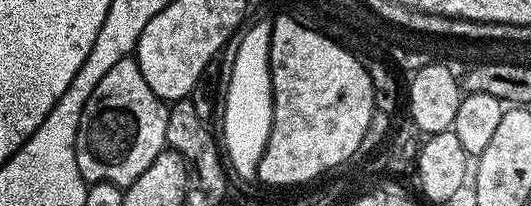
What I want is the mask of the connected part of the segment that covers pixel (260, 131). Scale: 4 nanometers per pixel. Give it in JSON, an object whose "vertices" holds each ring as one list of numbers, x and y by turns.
{"vertices":[[271,20,260,21,257,25,249,24,243,30,244,38,242,33,236,45,234,75,230,78,230,95,226,95,226,111,222,118,222,149,227,164,233,174,236,172,248,183,252,182,258,171,258,163,266,151,272,130,272,68,268,65,272,24]]}

